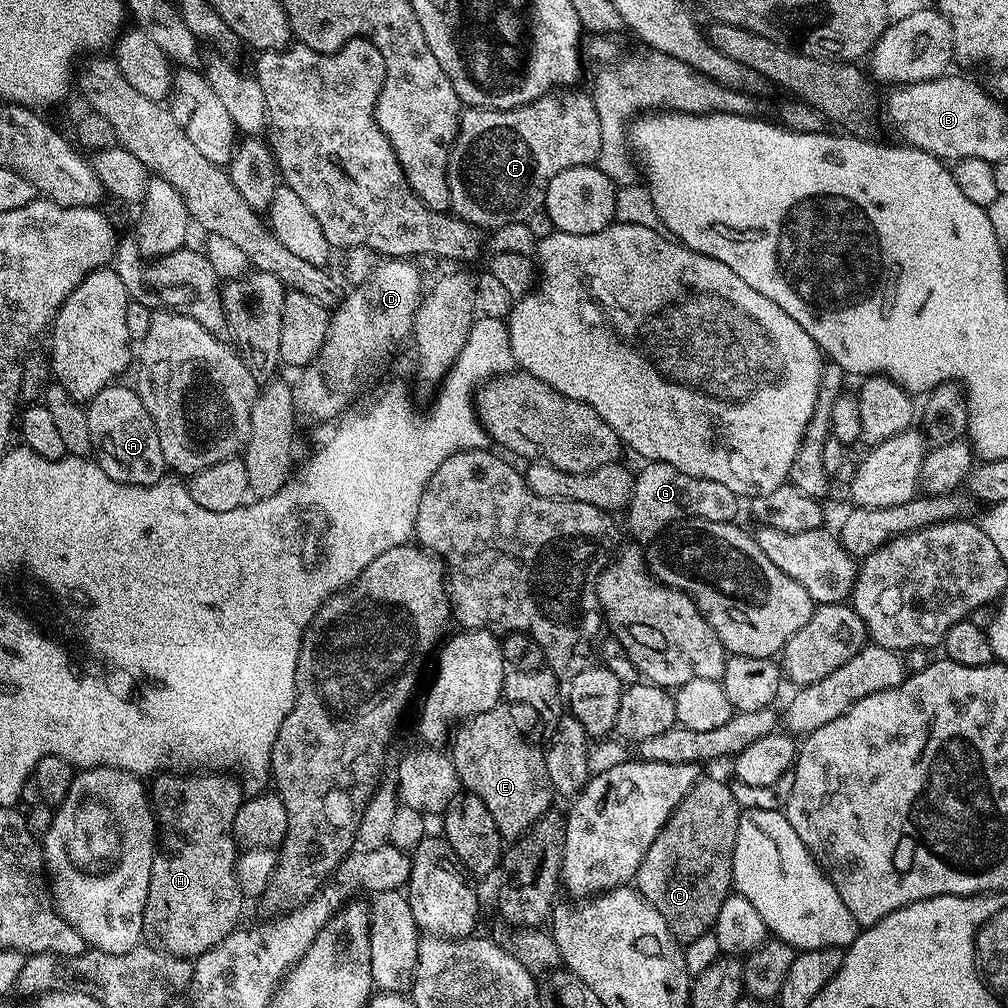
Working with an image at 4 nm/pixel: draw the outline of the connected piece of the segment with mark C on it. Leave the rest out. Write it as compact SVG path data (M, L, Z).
M702 778L676 808L675 814L669 818L650 850L646 852L646 858L642 858L642 866L638 866L634 881L636 891L643 894L646 902L650 902L650 906L654 906L654 910L658 910L662 918L666 918L666 926L670 926L673 936L681 942L702 938L716 927L722 902L726 902L734 888L732 863L741 815L740 803L734 798L727 783Z

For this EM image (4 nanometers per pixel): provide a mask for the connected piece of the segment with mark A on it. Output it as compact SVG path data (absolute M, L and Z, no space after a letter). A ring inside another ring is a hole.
M113 382L106 385L102 390L98 390L95 398L87 401L86 415L90 448L94 453L96 463L110 478L123 484L153 484L165 479L166 476L162 442L158 442L158 430L142 402L142 398L136 393L135 387L128 385L127 388L126 385L120 383L124 382Z

